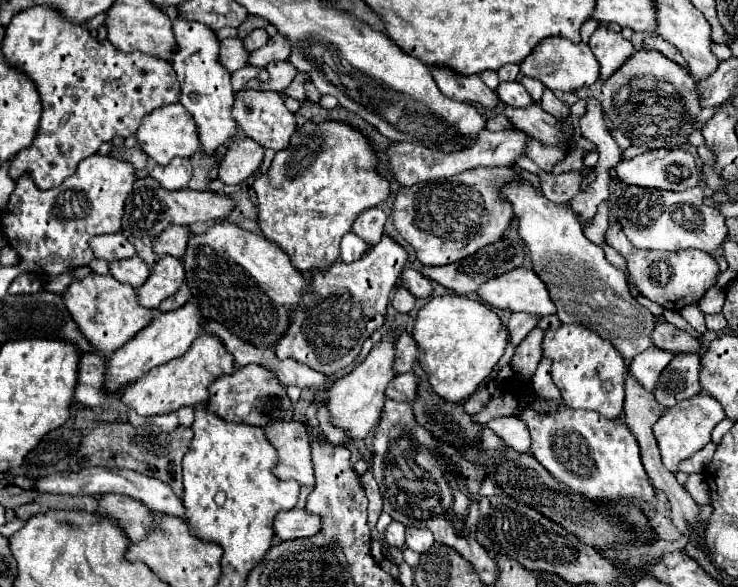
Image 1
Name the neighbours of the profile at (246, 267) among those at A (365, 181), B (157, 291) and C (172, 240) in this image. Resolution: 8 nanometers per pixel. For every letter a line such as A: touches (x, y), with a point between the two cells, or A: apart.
A: touches (284, 251)
B: touches (184, 269)
C: touches (186, 246)

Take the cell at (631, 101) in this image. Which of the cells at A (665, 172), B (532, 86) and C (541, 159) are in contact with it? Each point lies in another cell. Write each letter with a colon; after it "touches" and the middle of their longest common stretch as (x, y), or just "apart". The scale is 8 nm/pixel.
A: touches (669, 148)
B: apart
C: apart

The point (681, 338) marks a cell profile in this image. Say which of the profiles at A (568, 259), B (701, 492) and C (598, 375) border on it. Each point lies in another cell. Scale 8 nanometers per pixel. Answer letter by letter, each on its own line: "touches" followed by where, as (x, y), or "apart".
A: touches (652, 334)
B: apart
C: apart

